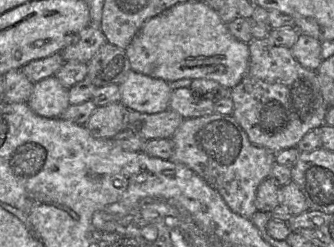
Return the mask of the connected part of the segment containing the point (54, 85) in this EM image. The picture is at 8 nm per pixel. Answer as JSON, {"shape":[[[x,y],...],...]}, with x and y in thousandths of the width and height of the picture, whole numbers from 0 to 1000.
{"shape":[[[165,304],[150,308],[102,340],[93,389],[78,417],[111,466],[168,478],[210,425],[207,368]]]}

